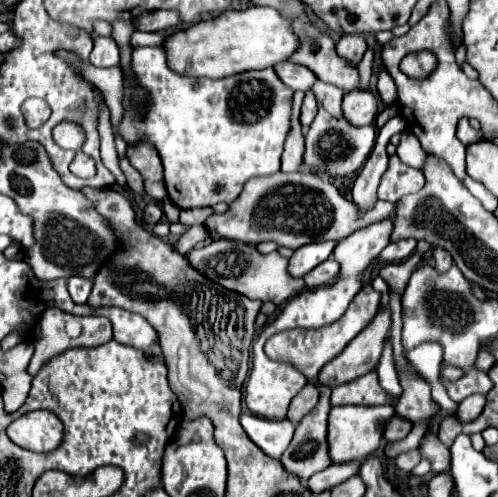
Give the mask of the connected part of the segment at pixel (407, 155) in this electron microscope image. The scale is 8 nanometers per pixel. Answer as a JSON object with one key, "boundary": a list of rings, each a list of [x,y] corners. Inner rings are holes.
{"boundary":[[[404,132],[404,134],[402,134],[402,140],[400,140],[396,152],[398,152],[398,156],[400,156],[400,160],[402,160],[404,164],[422,168],[426,152],[420,148],[420,140],[416,140],[416,136],[412,136],[410,132]]]}

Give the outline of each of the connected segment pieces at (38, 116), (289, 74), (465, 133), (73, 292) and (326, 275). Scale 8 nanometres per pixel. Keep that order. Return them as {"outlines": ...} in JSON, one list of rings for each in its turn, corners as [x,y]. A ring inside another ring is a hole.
{"outlines":[[[[28,98],[22,104],[22,114],[24,114],[24,120],[26,120],[28,128],[38,128],[50,118],[50,108],[40,98]]],[[[286,60],[284,64],[276,64],[274,70],[278,72],[280,80],[292,88],[294,92],[296,90],[302,90],[302,92],[308,92],[312,88],[312,84],[316,82],[316,76],[312,72],[308,72],[308,68],[300,66],[300,64],[294,64],[290,60]]],[[[466,117],[462,118],[459,121],[456,135],[458,139],[466,146],[476,143],[480,141],[482,138],[482,137],[476,137],[481,136],[481,134],[472,128],[469,119]]],[[[82,276],[68,278],[68,292],[70,292],[70,298],[76,304],[86,304],[90,290],[92,290],[92,282],[90,280],[84,280]]],[[[328,258],[324,260],[324,264],[318,264],[312,272],[308,272],[304,276],[304,282],[308,288],[320,288],[320,286],[330,284],[338,276],[338,272],[340,272],[338,262],[334,258]]]]}

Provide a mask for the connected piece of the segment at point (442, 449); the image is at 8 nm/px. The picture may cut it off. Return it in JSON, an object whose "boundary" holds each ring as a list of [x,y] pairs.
{"boundary":[[[428,430],[424,434],[422,458],[428,458],[432,462],[432,474],[450,470],[450,450],[438,440],[436,434],[432,434],[432,430]]]}

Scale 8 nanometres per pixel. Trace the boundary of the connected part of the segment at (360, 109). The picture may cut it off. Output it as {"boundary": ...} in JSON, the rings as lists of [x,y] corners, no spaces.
{"boundary":[[[362,90],[346,92],[342,100],[342,112],[348,124],[368,126],[376,120],[376,114],[378,114],[376,96],[372,92],[362,92]]]}

